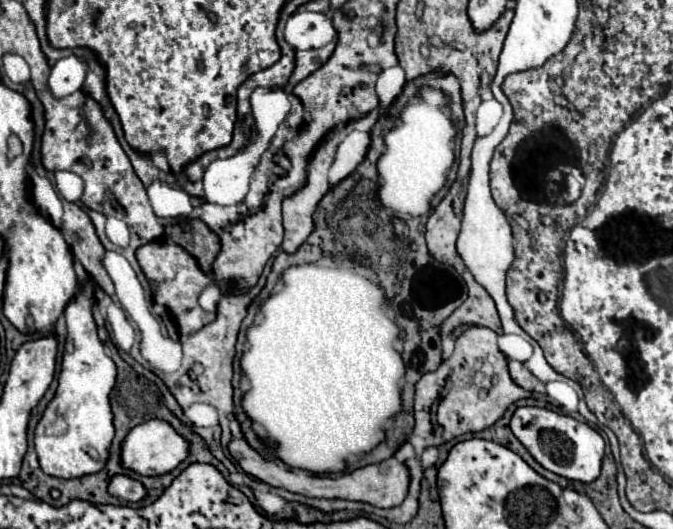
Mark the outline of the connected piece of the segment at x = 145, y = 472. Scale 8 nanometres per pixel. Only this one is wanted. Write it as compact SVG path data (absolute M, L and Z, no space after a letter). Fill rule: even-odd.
M150 420L134 426L134 430L130 430L130 434L126 434L126 438L122 440L120 448L122 466L140 476L160 476L172 472L188 456L188 442L182 436L178 436L168 422L162 420Z

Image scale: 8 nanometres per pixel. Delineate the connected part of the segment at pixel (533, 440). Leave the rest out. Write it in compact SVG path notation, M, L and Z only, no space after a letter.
M522 406L514 412L510 428L542 468L568 480L578 480L586 484L594 482L600 476L600 466L604 458L604 438L588 424L546 408Z

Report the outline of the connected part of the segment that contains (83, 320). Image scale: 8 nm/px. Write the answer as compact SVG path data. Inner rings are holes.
M88 278L84 284L80 284L76 296L64 310L68 334L58 390L34 430L34 448L40 468L44 474L56 478L78 478L102 470L108 458L110 442L114 438L108 396L116 382L116 364L110 356L106 356L104 344L100 342L96 332L96 322L92 316L96 290L96 282Z

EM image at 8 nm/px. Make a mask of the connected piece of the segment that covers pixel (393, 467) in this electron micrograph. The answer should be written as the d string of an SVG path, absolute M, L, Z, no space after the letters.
M232 438L228 444L230 454L238 460L240 468L254 476L260 482L266 482L274 488L286 488L290 492L302 494L302 496L312 496L312 498L342 498L342 500L358 500L358 502L368 502L378 508L394 508L402 504L402 500L408 494L408 484L410 484L410 472L404 462L400 462L396 456L380 462L380 464L370 464L366 468L360 468L352 474L340 474L340 476L312 476L306 470L298 468L280 468L278 464L264 460L258 452L254 452L244 438Z

